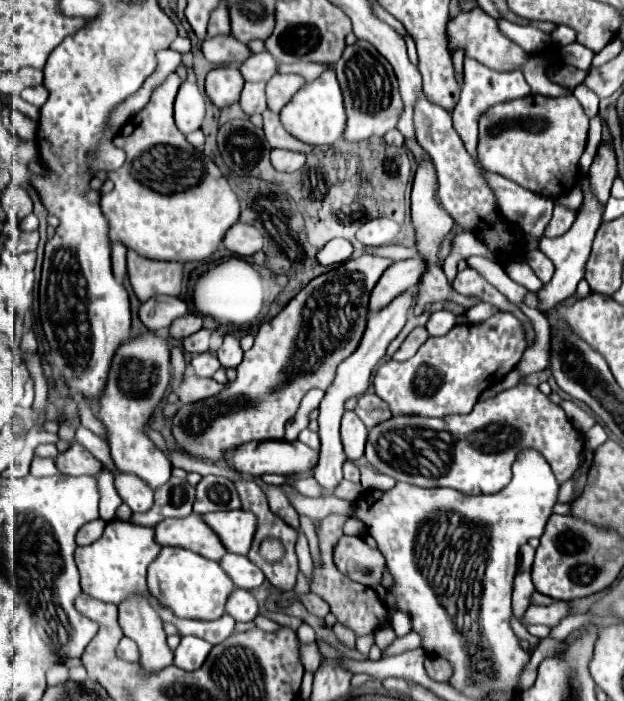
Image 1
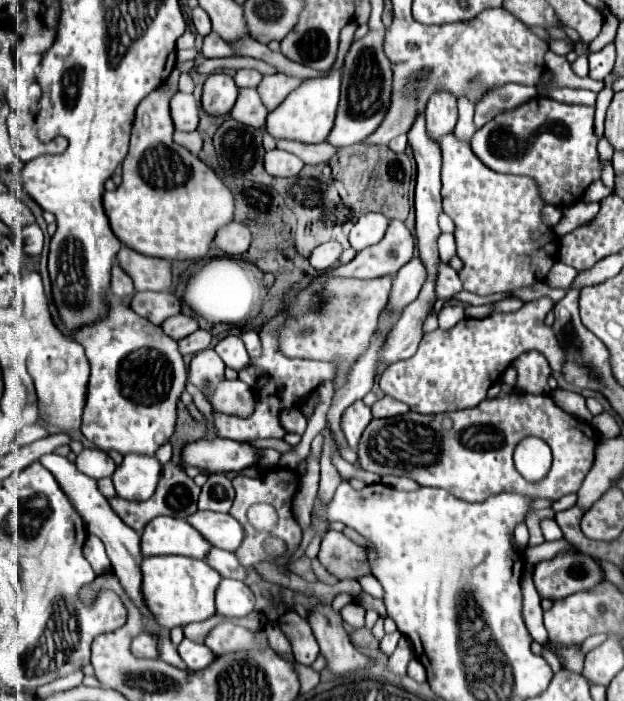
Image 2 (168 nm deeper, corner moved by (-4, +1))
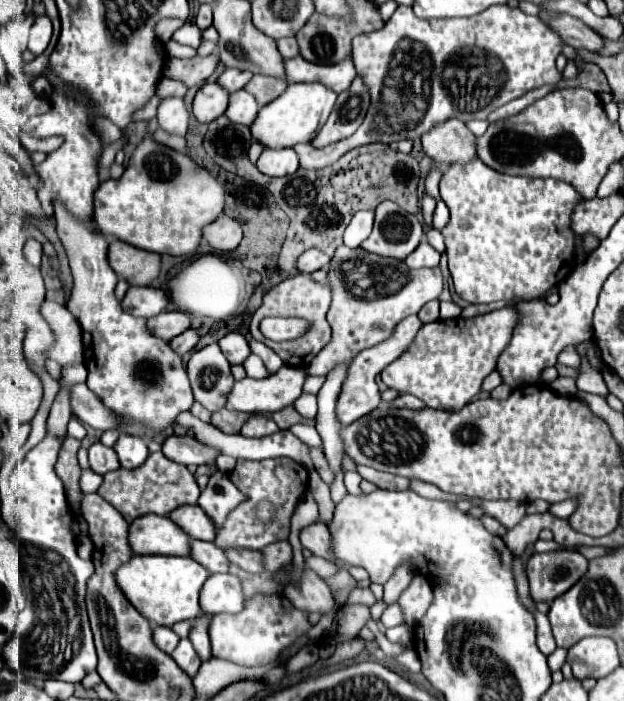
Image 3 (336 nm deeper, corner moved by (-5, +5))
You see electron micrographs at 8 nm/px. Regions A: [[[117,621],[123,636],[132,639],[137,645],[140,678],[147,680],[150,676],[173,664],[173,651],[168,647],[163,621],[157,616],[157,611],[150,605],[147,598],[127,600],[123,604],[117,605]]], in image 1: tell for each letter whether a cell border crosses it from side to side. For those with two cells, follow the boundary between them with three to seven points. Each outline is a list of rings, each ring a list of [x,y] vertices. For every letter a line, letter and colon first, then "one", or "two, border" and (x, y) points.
A: one

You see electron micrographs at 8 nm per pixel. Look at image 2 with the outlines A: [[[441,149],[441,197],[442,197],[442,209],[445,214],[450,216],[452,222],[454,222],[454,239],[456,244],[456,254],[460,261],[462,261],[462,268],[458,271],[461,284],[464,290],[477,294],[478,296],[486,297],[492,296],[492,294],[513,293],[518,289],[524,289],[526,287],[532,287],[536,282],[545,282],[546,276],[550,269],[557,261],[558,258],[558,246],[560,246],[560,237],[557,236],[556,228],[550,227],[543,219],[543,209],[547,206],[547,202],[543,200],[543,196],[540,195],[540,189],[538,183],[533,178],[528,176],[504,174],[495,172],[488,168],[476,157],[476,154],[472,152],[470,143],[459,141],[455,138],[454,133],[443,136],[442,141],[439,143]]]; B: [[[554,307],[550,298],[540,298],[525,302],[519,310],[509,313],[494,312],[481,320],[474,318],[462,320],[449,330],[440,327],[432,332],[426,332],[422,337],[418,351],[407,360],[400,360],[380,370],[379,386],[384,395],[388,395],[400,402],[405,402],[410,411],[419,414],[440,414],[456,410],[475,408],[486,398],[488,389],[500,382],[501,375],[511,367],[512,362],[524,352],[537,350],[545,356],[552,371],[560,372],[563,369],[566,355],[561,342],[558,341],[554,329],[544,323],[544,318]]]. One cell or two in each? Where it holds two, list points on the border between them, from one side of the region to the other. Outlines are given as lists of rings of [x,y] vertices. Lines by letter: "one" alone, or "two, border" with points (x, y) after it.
A: one
B: one

